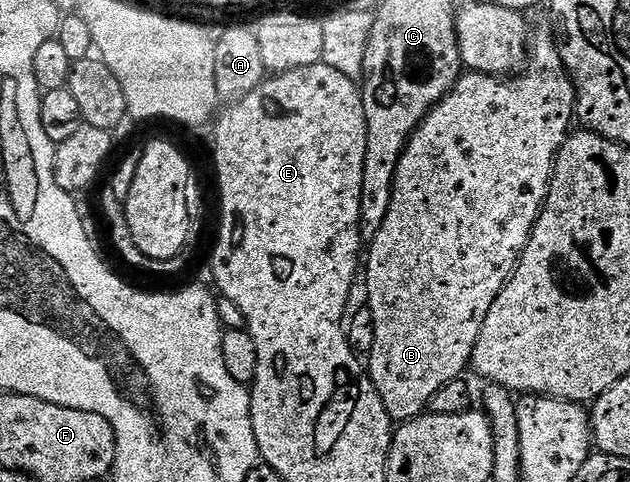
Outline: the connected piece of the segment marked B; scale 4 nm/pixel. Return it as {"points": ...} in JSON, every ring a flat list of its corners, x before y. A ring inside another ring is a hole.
{"points":[[545,31,539,32,538,35,536,32,528,44,527,62,520,73,514,74,508,81,496,75,462,74,453,90,421,120,421,124,409,139,397,163,397,176,393,178,389,212,379,233,368,244,367,266,363,271,363,283,365,279,365,287,369,290,367,306,374,315,375,329,374,347,367,354,367,370,369,379,375,385,390,419,394,421,416,419,428,408,431,397,435,397,435,393,439,393,439,389,447,385,447,381,455,381,466,374,465,367,467,371,473,358,477,338,483,329,483,321,487,313,491,313,495,297,499,297,506,281,513,276,517,262,520,261,523,249,533,232,533,226,537,224,541,206,549,195,549,182,553,179,553,162,557,159,557,150,570,134,569,122,574,122,576,105,577,91,573,88,573,78,561,60,558,40,554,36,552,39]]}

